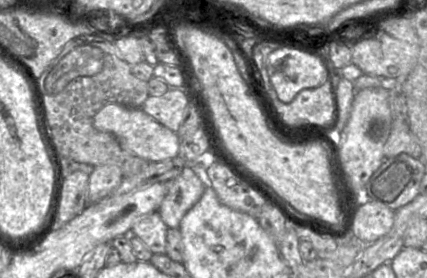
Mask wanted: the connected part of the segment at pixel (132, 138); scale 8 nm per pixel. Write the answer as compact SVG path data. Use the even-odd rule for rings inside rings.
M116 103L102 106L93 118L95 129L113 134L121 147L148 162L162 162L179 155L180 138L177 133L160 124L142 108L128 108Z

